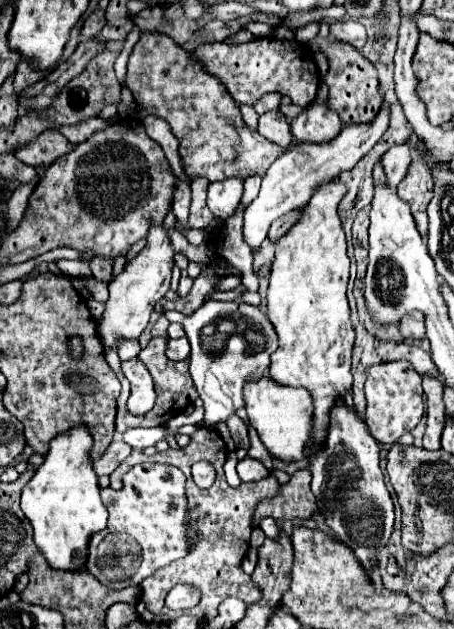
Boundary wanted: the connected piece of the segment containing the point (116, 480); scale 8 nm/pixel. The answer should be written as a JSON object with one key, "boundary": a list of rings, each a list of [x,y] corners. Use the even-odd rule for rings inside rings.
{"boundary":[[[123,462],[110,476],[110,486],[113,489],[121,489],[123,485],[122,477],[125,473],[128,472],[130,468],[126,466],[126,463]]]}

